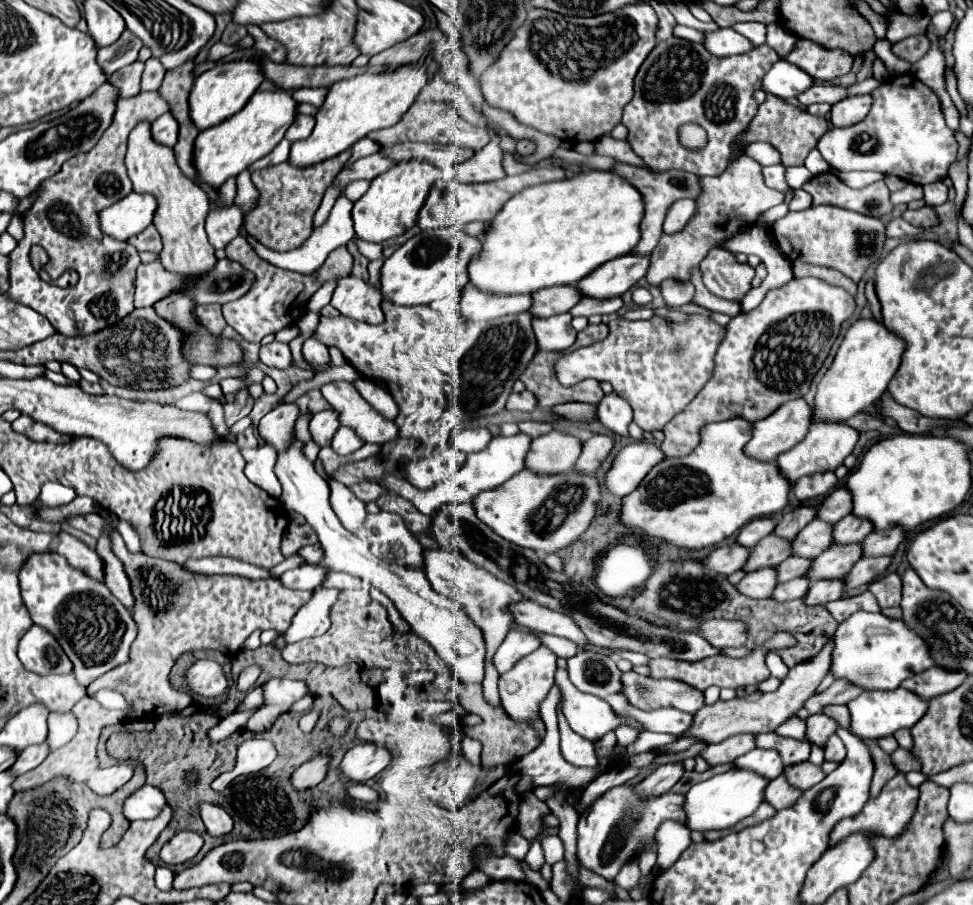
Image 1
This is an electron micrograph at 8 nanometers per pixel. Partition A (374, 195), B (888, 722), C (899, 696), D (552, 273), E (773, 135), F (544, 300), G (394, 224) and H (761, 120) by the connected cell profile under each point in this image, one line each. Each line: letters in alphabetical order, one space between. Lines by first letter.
A G
B C
D
E H
F

